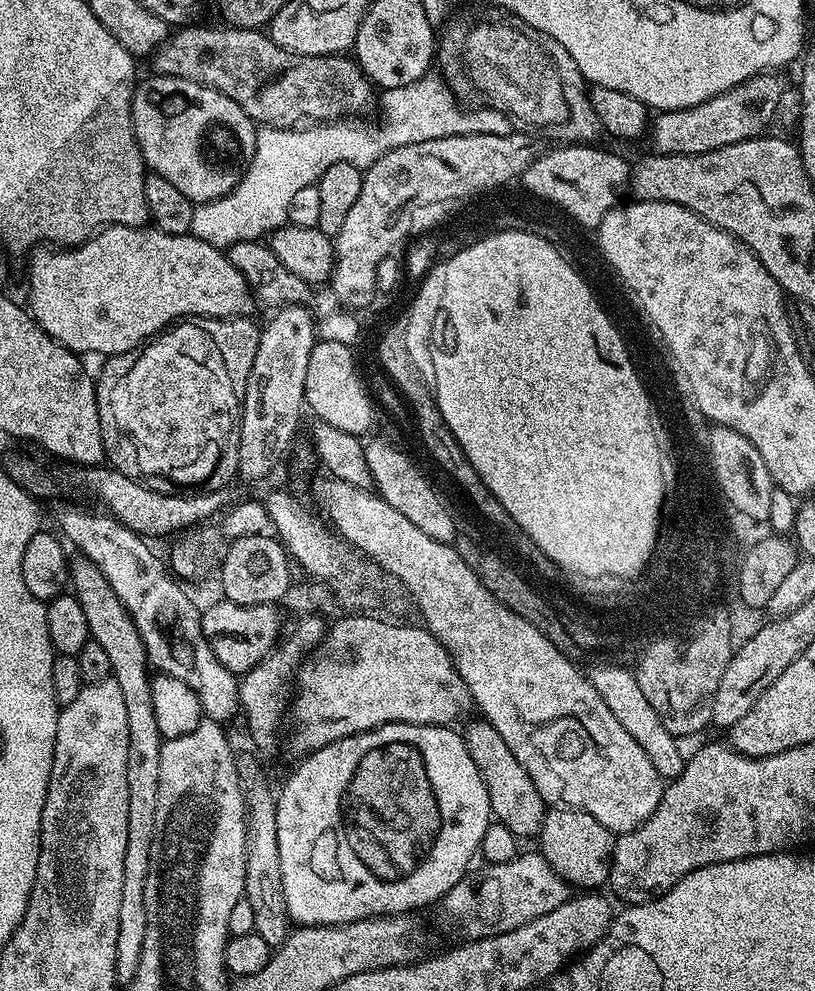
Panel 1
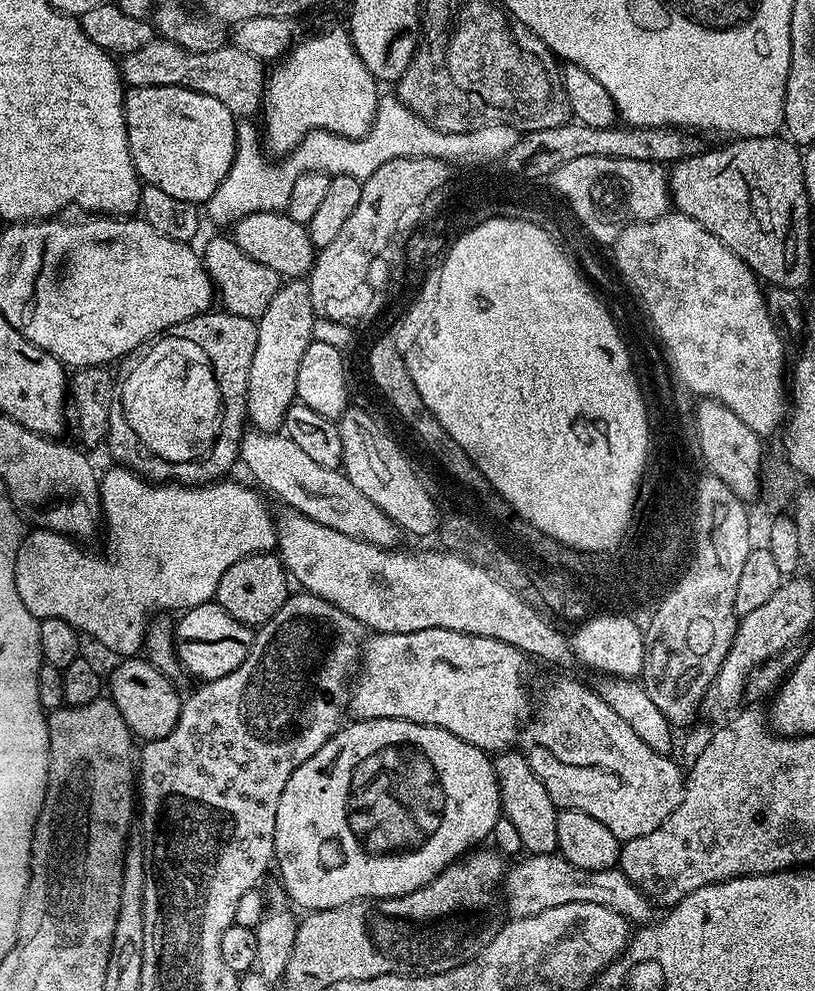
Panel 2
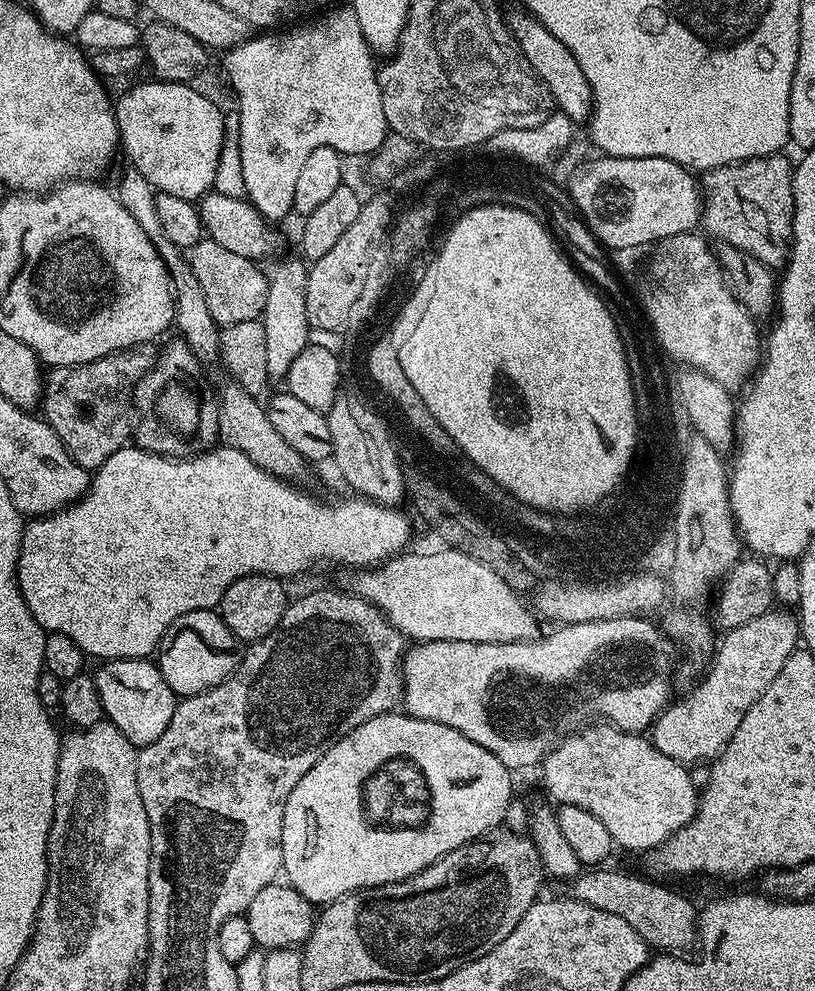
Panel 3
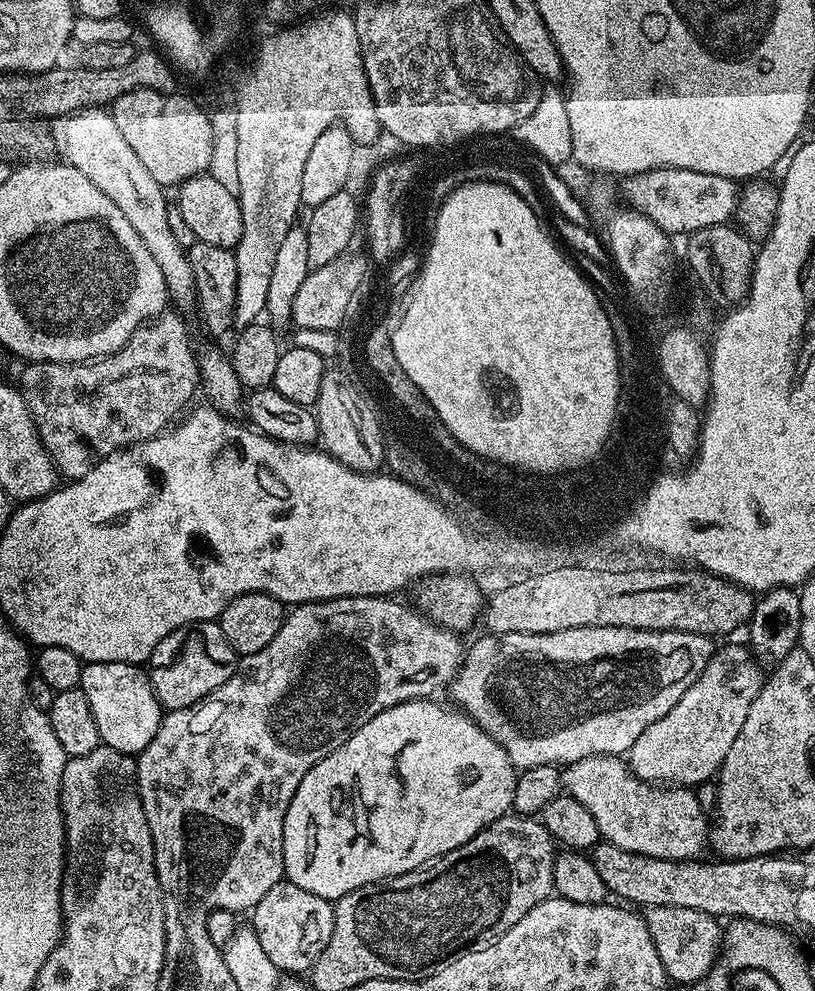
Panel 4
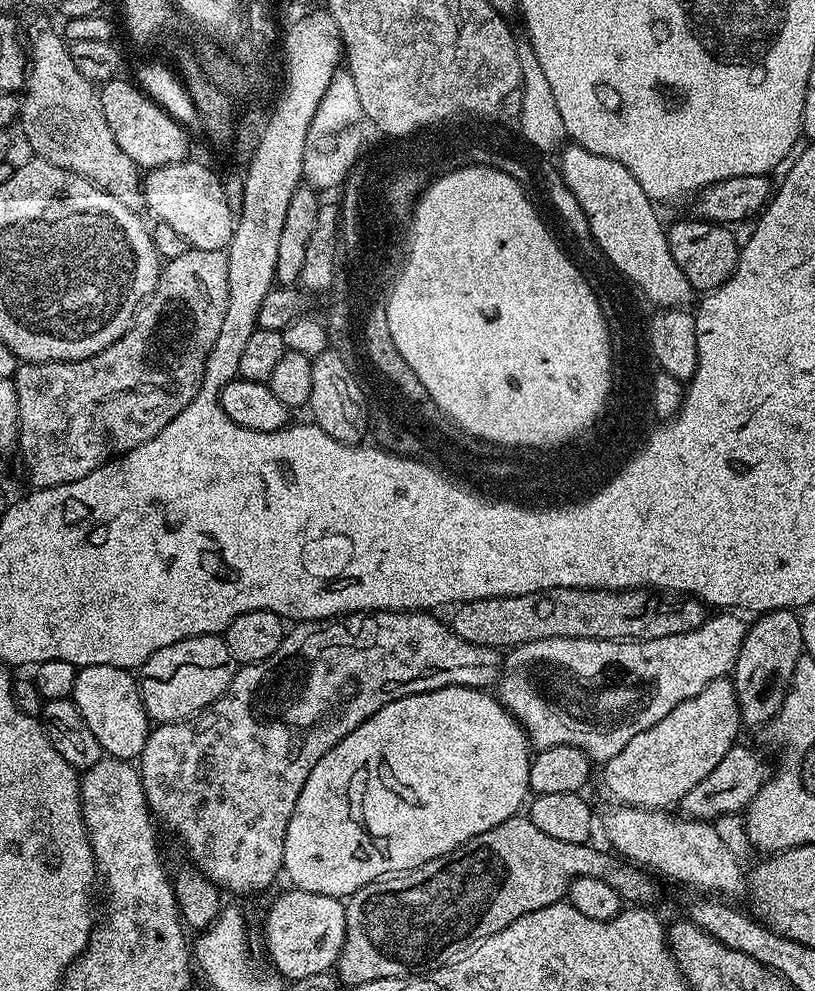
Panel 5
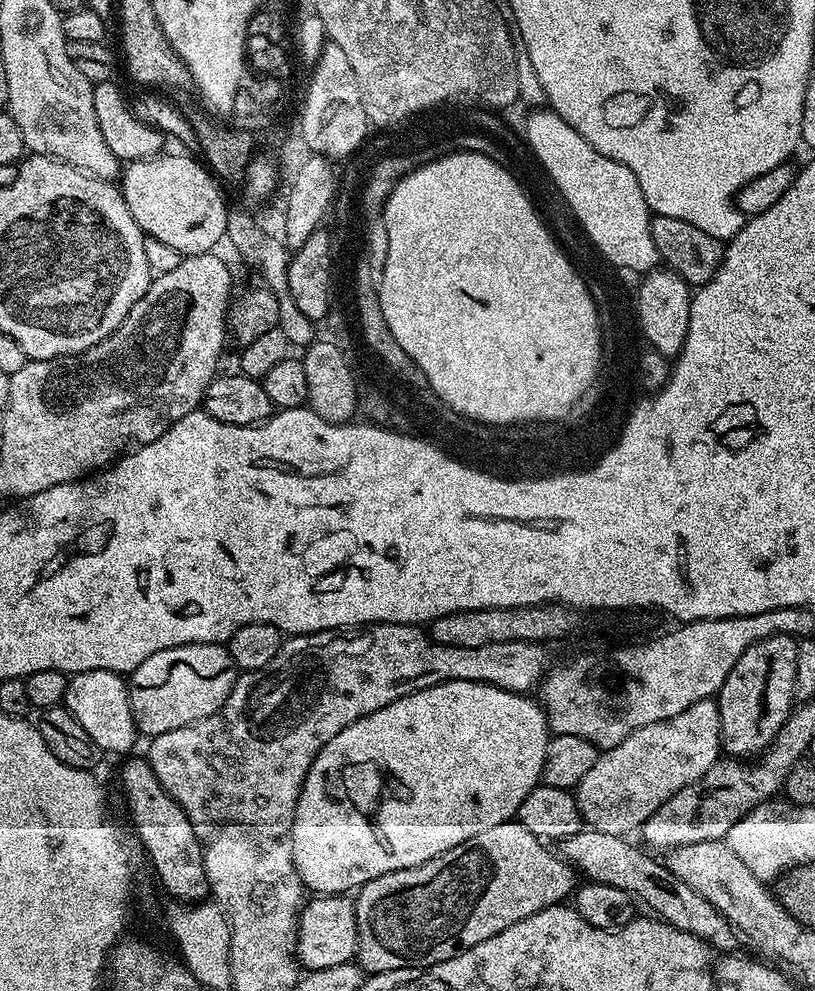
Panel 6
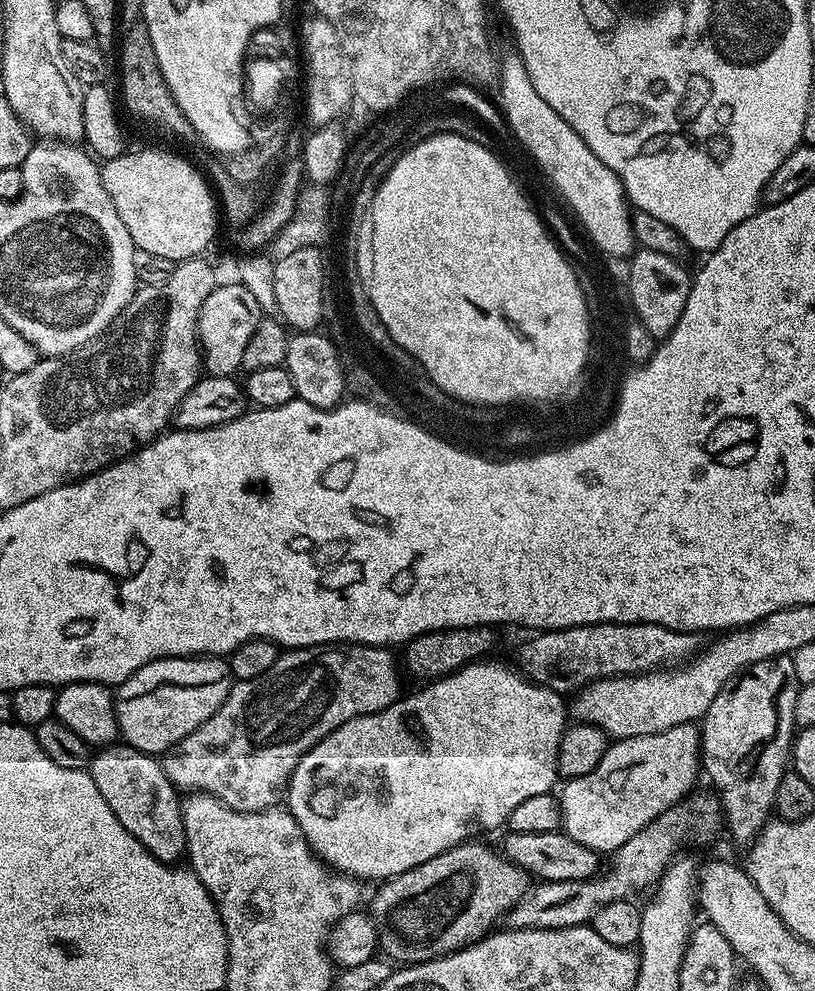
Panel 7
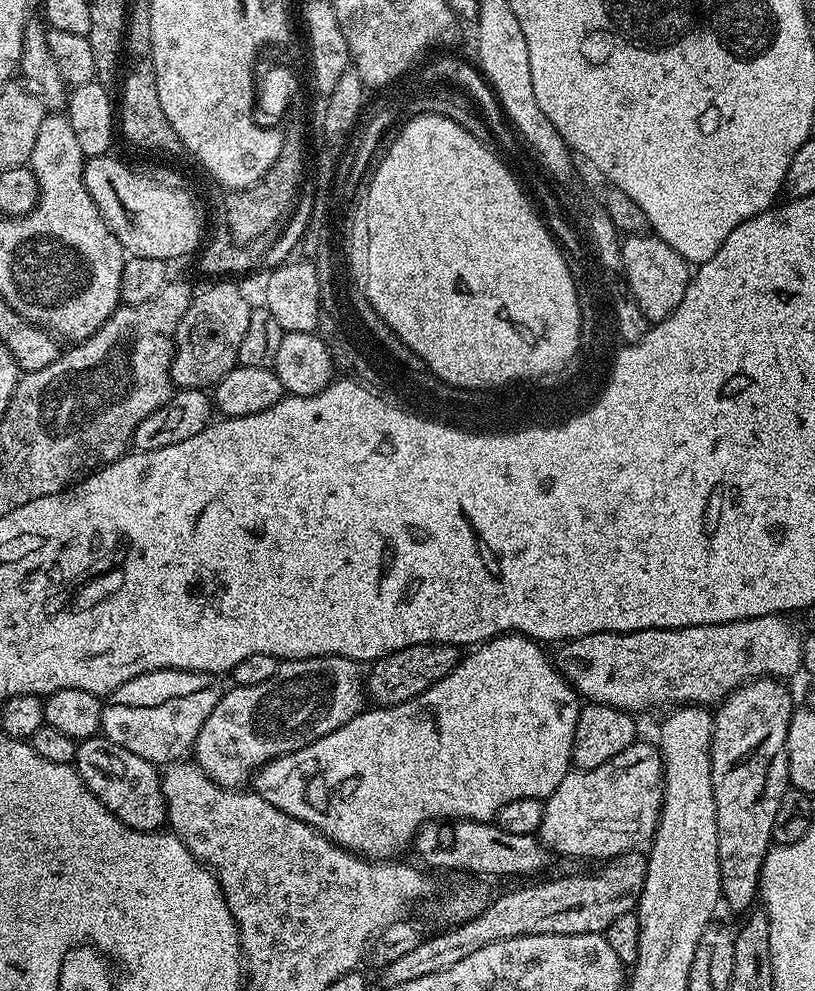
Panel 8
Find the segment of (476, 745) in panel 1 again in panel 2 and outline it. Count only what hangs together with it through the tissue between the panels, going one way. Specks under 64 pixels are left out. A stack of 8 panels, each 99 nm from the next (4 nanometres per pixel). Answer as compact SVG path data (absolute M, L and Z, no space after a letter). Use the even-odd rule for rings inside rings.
M505 750L495 757L496 781L500 783L500 810L503 819L518 829L524 852L534 856L550 856L558 849L558 809L546 786L534 774L523 751Z

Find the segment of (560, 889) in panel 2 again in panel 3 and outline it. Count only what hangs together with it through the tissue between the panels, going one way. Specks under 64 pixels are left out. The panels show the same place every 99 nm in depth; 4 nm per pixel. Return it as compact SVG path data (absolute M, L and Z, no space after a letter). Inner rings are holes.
M596 866L591 870L581 871L570 882L571 899L578 902L586 902L598 910L606 910L606 914L618 914L618 918L626 918L634 930L638 930L640 937L648 944L649 949L659 950L664 954L680 954L697 943L698 940L698 908L692 905L680 892L675 892L672 888L667 888L667 883L657 882L655 879L647 878L643 880L640 876L631 876L628 872L615 872L609 866Z

